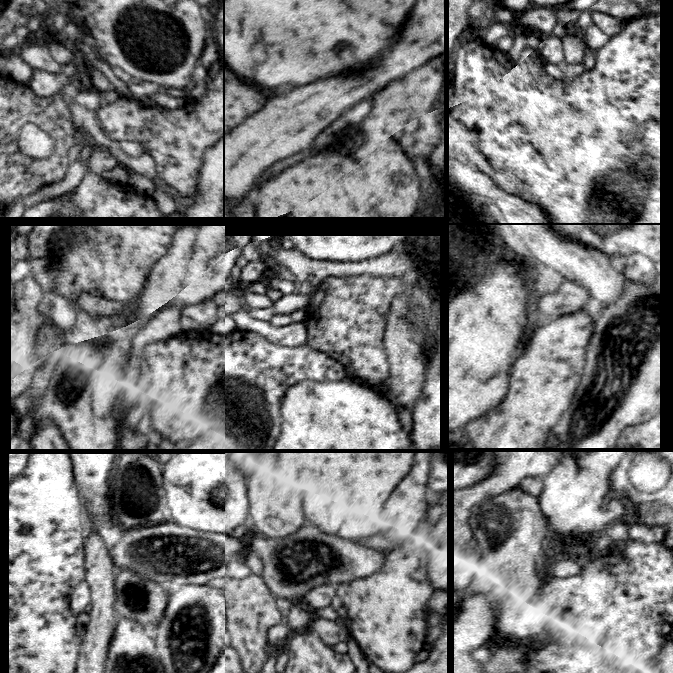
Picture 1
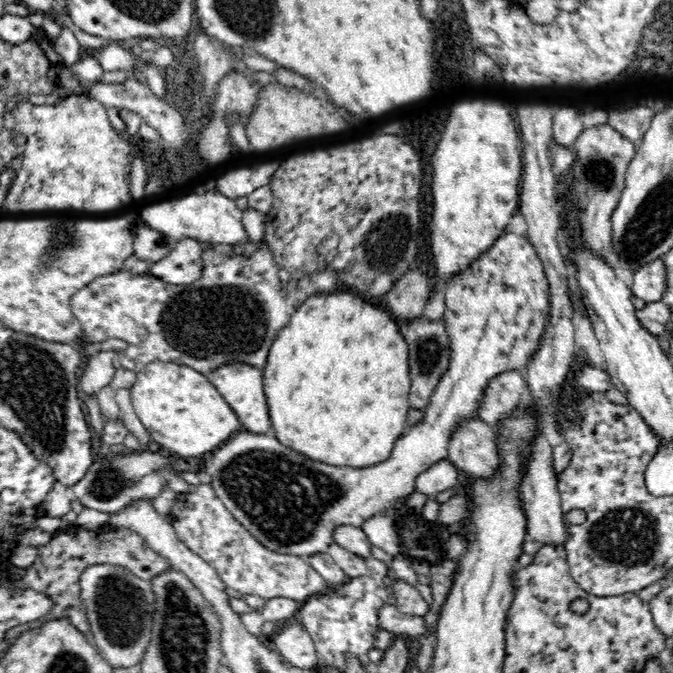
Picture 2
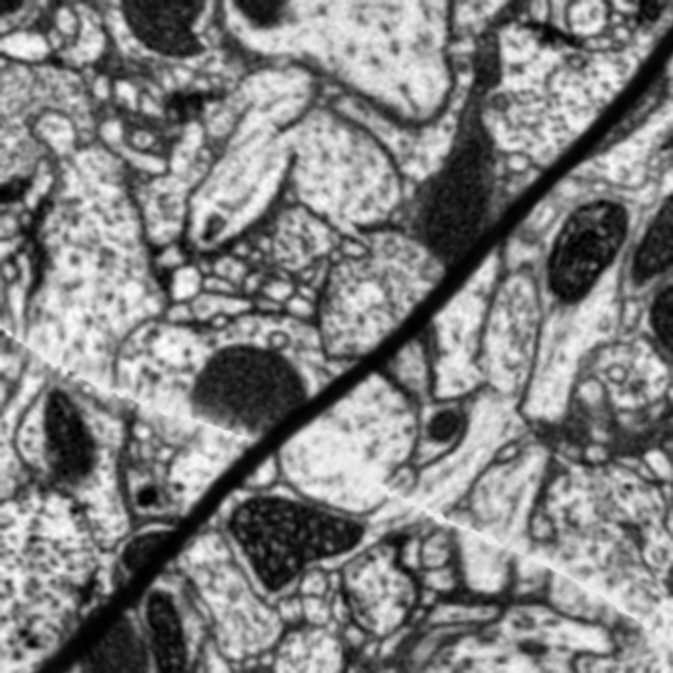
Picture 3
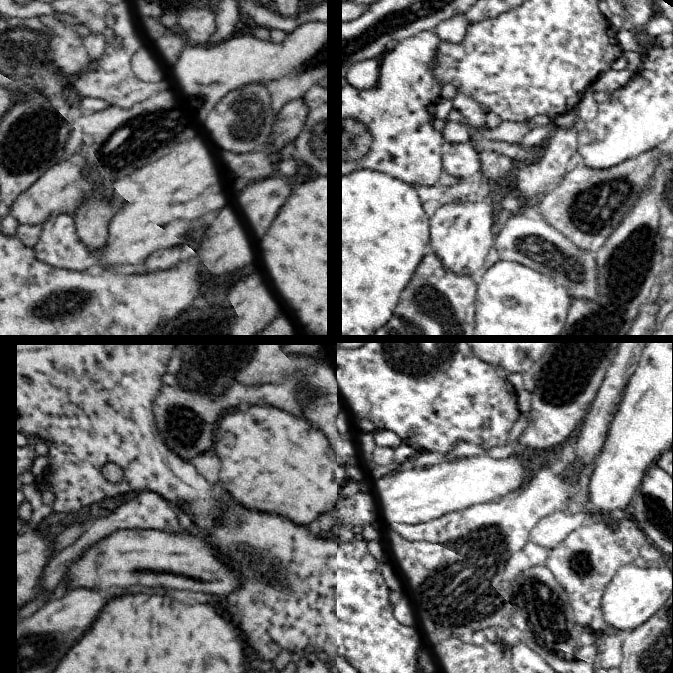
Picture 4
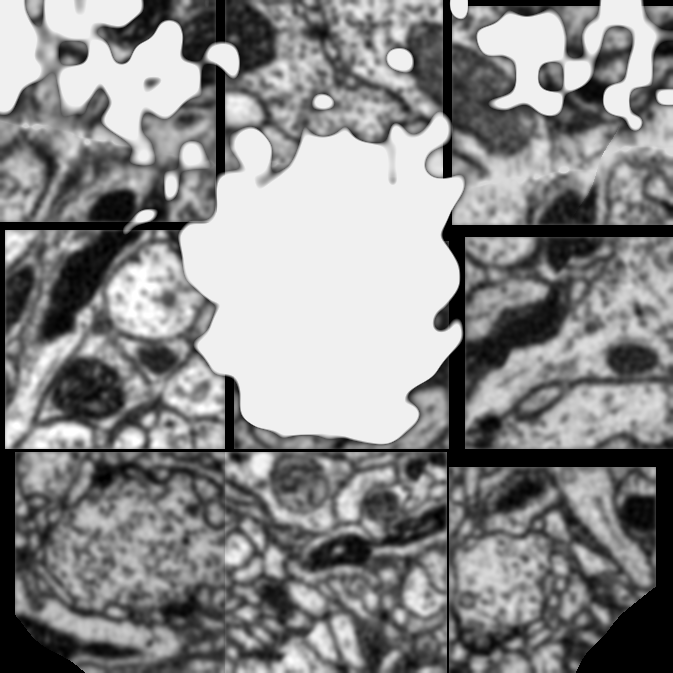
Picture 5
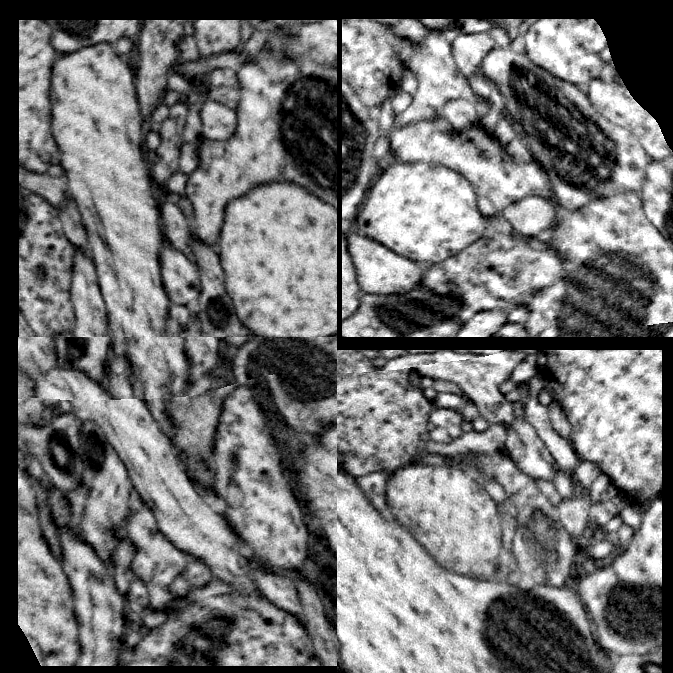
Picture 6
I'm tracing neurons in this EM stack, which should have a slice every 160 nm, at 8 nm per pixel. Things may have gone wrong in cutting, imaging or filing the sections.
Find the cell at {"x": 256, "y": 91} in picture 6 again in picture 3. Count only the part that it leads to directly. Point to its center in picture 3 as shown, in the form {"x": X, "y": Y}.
{"x": 274, "y": 540}

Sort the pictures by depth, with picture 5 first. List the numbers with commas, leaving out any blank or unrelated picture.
5, 4, 1, 3, 2, 6

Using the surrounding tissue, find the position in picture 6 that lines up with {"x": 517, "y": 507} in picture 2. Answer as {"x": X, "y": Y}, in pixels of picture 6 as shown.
{"x": 96, "y": 210}

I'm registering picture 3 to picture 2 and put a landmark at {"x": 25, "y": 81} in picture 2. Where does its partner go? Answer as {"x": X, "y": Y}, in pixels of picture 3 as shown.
{"x": 45, "y": 93}

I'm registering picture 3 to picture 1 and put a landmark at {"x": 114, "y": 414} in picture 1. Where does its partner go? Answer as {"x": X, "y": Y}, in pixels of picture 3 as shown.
{"x": 111, "y": 420}

